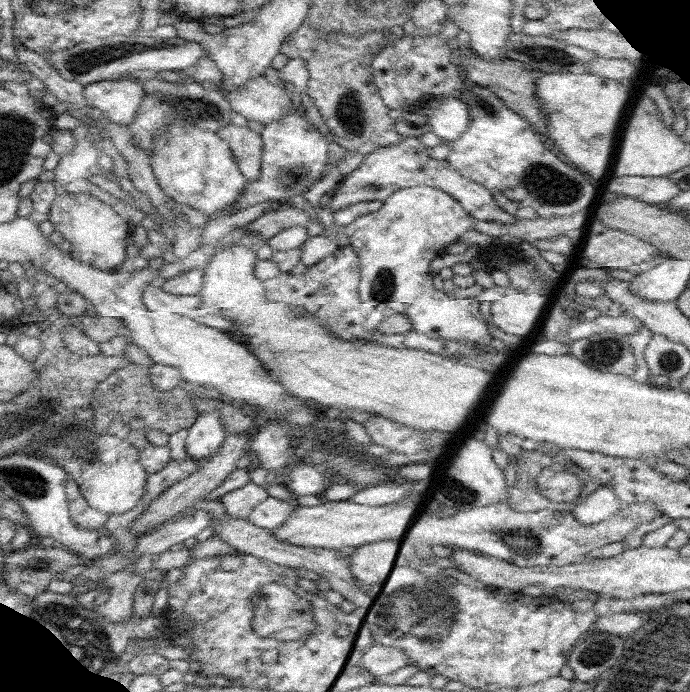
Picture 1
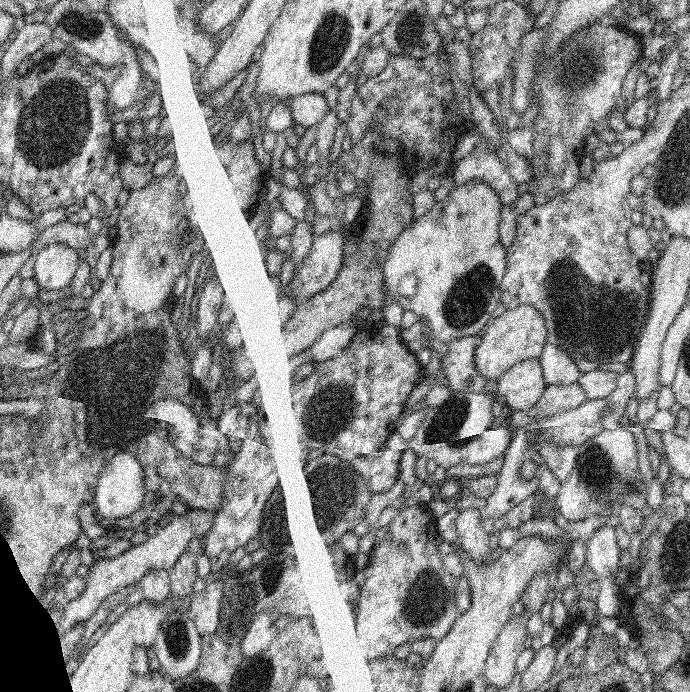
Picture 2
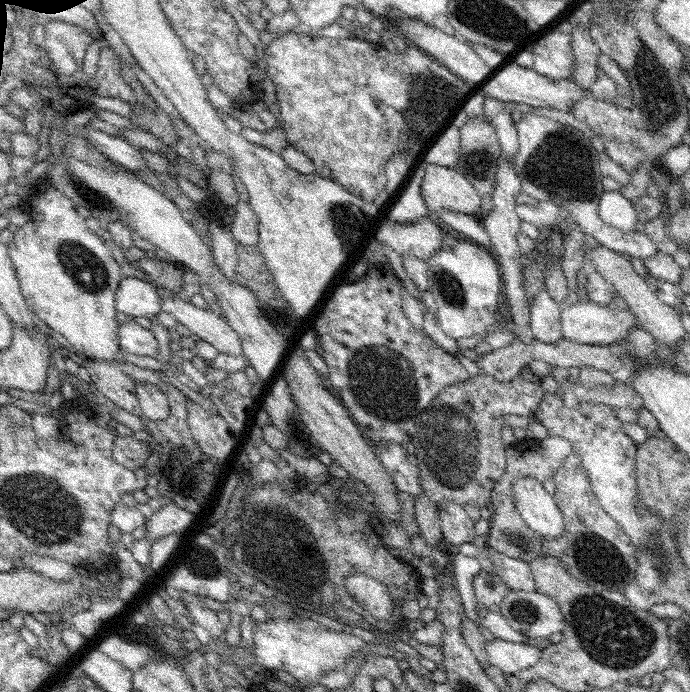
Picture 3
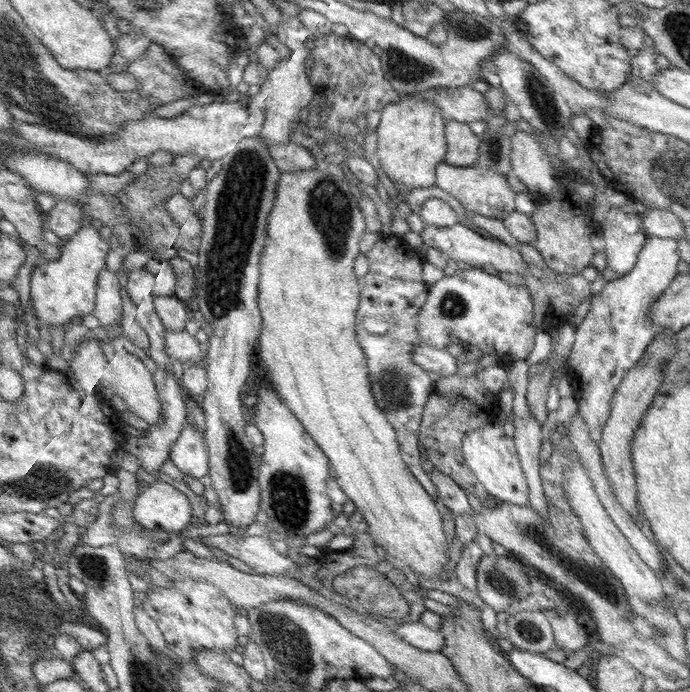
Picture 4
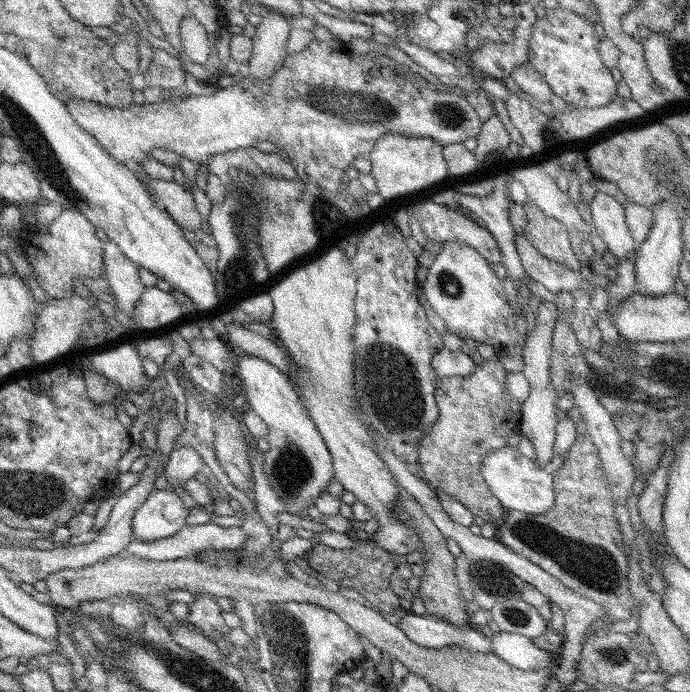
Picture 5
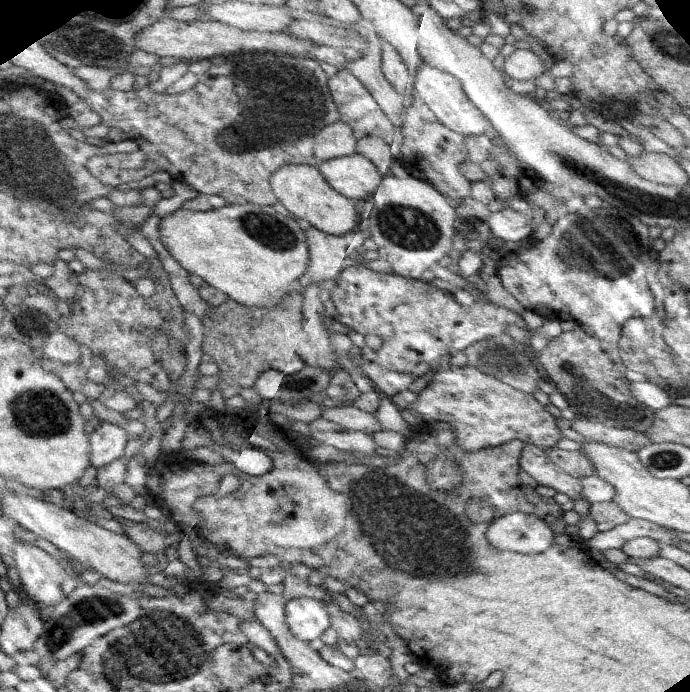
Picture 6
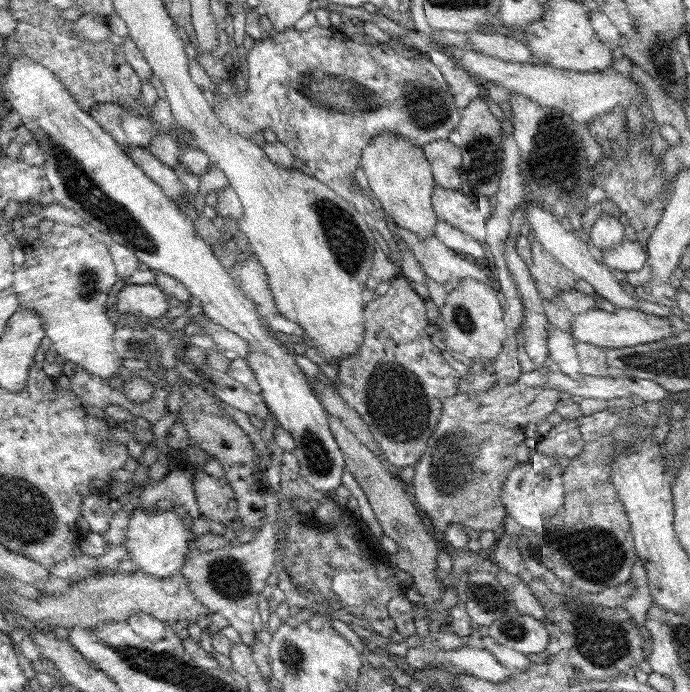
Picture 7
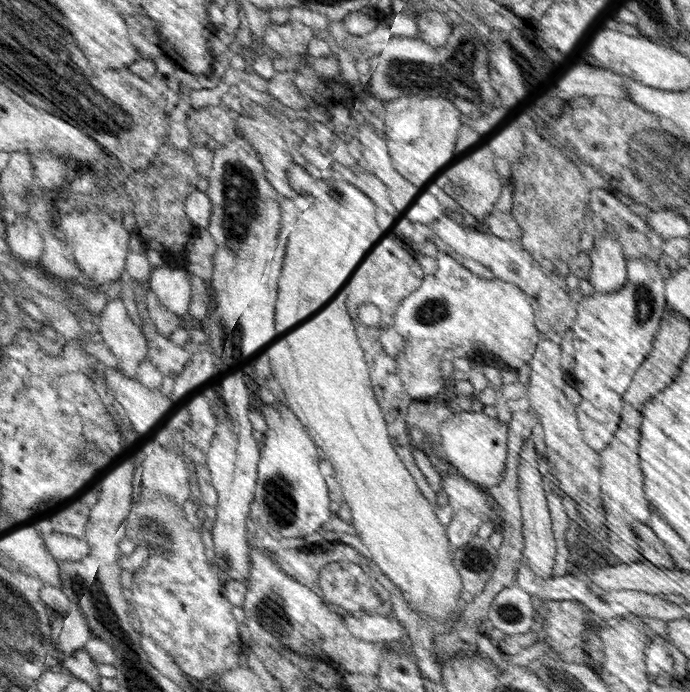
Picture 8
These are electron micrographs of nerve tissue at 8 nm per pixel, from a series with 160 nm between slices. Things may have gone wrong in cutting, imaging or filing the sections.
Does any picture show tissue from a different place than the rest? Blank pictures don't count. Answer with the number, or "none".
none

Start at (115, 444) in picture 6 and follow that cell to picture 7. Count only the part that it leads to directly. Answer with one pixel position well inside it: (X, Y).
(147, 301)

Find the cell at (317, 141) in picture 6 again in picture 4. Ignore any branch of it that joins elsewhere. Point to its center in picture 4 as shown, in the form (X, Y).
(462, 145)

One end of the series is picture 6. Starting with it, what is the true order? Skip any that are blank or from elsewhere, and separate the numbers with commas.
6, 2, 3, 7, 5, 4, 8, 1

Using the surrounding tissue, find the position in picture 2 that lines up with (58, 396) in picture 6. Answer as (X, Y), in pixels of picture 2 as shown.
(348, 55)

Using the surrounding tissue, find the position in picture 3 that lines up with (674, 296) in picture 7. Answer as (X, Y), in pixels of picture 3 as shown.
(675, 283)

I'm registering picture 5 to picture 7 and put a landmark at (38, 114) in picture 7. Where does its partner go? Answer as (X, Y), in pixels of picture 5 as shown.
(19, 112)

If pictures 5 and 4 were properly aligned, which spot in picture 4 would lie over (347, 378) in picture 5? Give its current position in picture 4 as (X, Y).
(349, 382)

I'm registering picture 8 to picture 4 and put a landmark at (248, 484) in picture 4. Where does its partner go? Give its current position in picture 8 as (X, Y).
(249, 471)

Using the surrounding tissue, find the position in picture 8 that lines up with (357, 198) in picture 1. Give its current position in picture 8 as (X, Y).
(476, 252)

